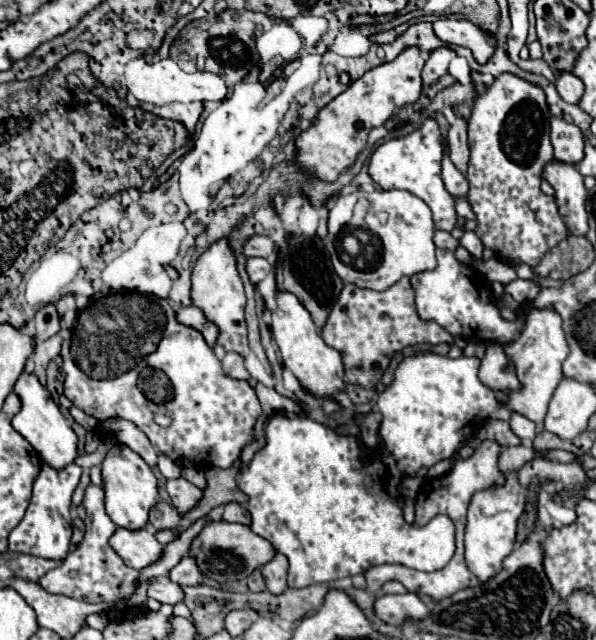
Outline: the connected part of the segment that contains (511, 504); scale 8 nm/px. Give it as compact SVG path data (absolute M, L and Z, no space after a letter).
M514 472L506 478L504 486L490 488L486 492L478 492L472 498L468 508L468 524L466 524L466 564L470 572L480 580L486 582L494 578L502 570L502 560L512 552L516 540L516 522L524 512L526 504L526 490L514 478Z

